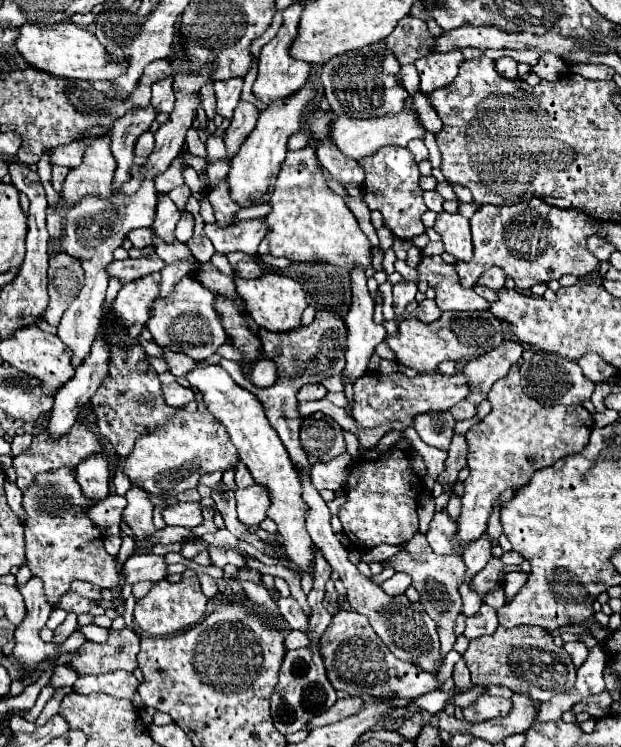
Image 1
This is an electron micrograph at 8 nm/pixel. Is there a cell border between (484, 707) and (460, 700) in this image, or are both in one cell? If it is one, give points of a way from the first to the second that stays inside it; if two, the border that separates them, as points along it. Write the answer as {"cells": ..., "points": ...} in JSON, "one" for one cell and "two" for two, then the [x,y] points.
{"cells":"two","points":[[463,708],[468,708],[469,706],[472,706],[477,701],[477,698],[483,695]]}

